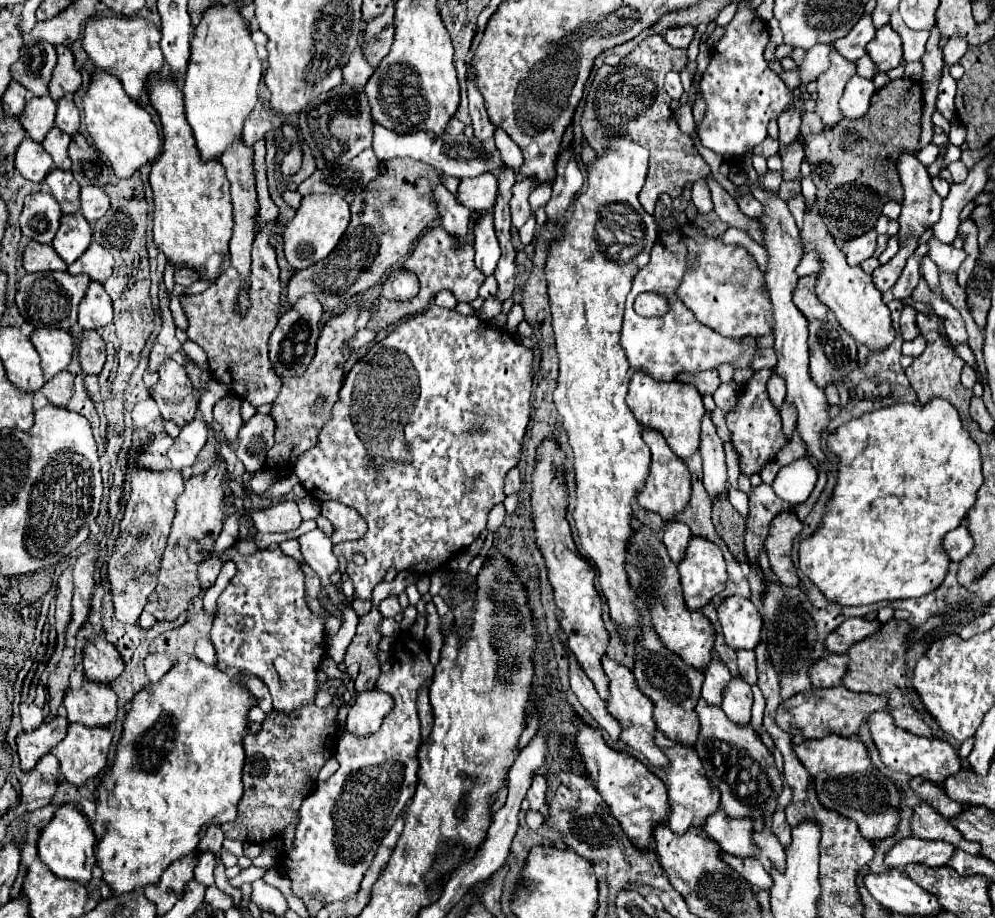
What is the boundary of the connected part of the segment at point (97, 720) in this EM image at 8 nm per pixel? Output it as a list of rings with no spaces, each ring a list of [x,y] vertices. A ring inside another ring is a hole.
[[[85,679],[81,689],[67,689],[63,705],[69,723],[81,723],[85,727],[111,727],[115,723],[117,695],[109,685]]]

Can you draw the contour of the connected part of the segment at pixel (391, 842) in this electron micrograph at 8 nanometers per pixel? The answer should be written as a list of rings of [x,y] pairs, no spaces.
[[[399,817],[397,821],[395,821],[395,827],[385,835],[385,839],[383,839],[383,845],[387,847],[387,849],[393,849],[395,845],[397,845],[397,839],[401,837],[401,831],[403,831],[403,819]]]

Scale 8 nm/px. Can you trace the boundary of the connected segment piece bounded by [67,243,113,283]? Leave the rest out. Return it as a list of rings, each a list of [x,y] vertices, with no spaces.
[[[91,243],[89,249],[75,261],[69,265],[69,273],[71,275],[79,275],[85,273],[89,275],[93,281],[103,283],[113,269],[113,257],[105,247],[99,247],[97,243]]]

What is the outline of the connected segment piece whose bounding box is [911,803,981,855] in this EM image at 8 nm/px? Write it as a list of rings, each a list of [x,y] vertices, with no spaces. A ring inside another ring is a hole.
[[[921,803],[915,807],[915,815],[913,815],[913,835],[921,837],[921,839],[939,839],[939,841],[947,841],[951,845],[955,845],[957,849],[963,849],[971,855],[979,855],[979,843],[971,843],[967,841],[959,829],[955,829],[951,825],[949,819],[943,819],[943,815],[939,815],[931,805]]]

